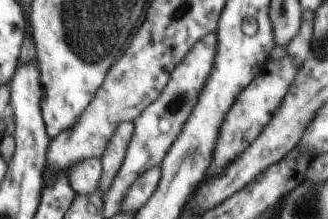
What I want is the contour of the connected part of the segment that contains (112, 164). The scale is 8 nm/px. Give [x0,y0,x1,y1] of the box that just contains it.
[98,121,135,193]

